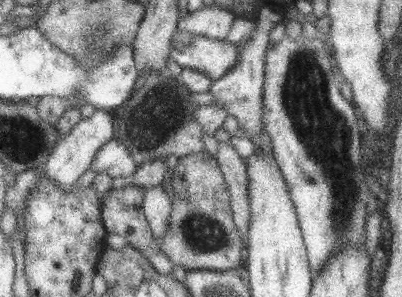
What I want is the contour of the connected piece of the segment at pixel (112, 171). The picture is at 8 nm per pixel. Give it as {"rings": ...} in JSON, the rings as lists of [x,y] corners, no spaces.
{"rings":[[[112,140],[108,145],[100,148],[90,164],[90,169],[95,174],[108,174],[112,179],[117,177],[131,179],[139,166],[129,155],[130,152],[126,152],[126,147]]]}

